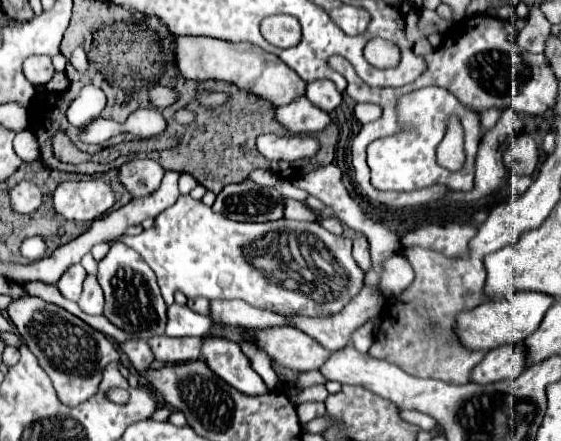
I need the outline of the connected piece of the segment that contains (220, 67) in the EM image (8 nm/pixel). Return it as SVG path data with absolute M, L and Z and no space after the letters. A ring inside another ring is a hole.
M174 36L174 54L178 72L186 80L224 80L236 84L246 92L262 96L274 108L290 104L306 94L306 82L302 82L302 78L298 78L294 70L284 66L278 56L268 54L262 48L250 46L246 42L232 44L204 36Z

